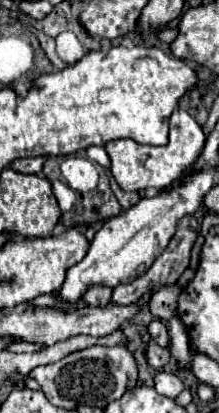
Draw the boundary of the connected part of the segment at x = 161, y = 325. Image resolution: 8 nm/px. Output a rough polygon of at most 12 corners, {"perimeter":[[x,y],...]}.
{"perimeter":[[153,321],[149,335],[157,345],[167,347],[169,335],[165,321]]}

